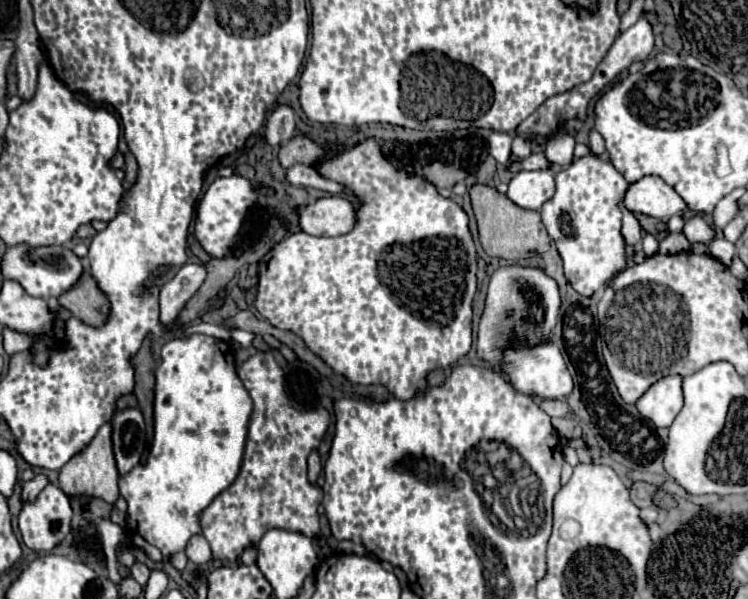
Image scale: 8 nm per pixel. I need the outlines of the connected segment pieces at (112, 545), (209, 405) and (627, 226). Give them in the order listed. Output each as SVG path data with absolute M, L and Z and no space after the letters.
M110 519L104 521L104 525L100 527L100 533L102 533L102 543L104 543L104 551L106 551L106 557L108 557L108 575L114 583L118 583L118 573L116 573L116 545L126 537L126 531L124 527L118 527L116 523L112 523Z
M194 333L176 337L162 347L162 363L156 369L154 385L154 441L150 455L144 465L136 465L120 477L120 495L128 503L128 539L148 553L150 561L168 561L174 553L184 551L194 535L202 533L200 513L238 477L250 413L252 399L236 375L234 355L226 341Z
M624 209L624 219L622 219L622 235L626 237L628 245L636 245L642 239L642 225L638 221L638 217Z

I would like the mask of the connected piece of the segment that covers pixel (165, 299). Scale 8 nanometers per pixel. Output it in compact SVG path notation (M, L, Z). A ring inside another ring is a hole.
M186 263L176 271L176 275L162 287L160 293L160 321L174 323L178 313L184 309L188 299L202 287L206 279L206 267L196 263Z

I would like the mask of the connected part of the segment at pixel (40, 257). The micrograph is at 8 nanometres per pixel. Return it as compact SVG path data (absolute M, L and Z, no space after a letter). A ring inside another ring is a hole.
M16 245L14 249L6 251L2 259L2 273L6 279L18 281L28 295L32 297L60 297L74 281L78 281L78 273L82 273L84 263L76 257L70 247L46 247L46 249L30 249L30 245Z

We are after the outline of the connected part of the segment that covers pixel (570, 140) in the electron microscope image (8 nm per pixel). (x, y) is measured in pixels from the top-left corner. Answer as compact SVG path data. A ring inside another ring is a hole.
M556 133L548 139L548 149L546 149L546 159L552 163L552 165L558 165L558 167L566 167L572 163L574 159L574 137L570 137L568 133Z

